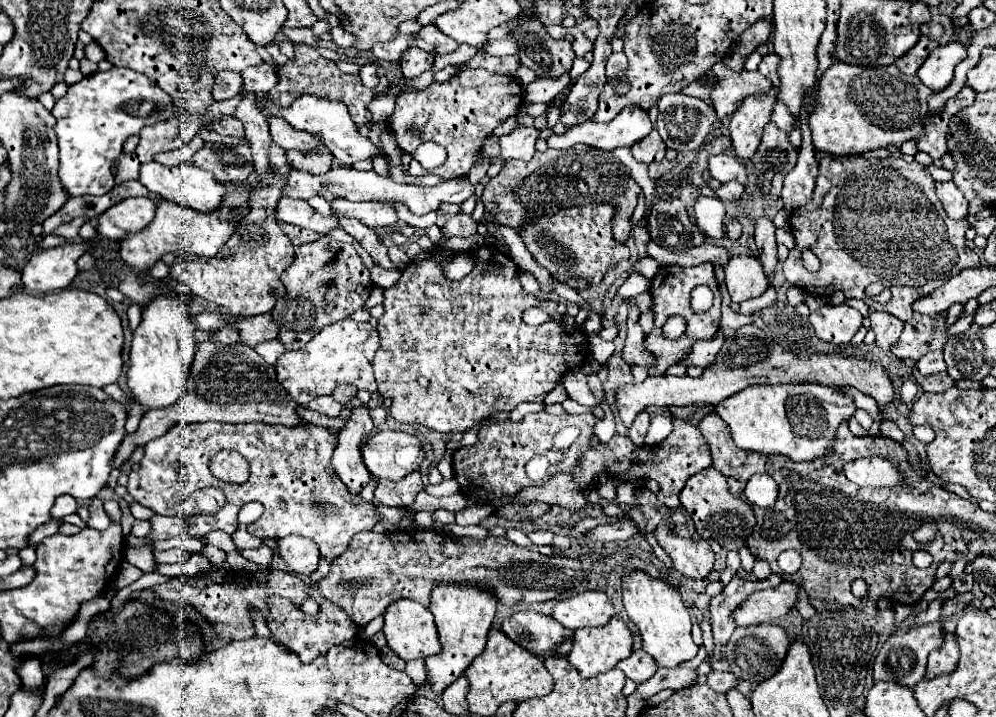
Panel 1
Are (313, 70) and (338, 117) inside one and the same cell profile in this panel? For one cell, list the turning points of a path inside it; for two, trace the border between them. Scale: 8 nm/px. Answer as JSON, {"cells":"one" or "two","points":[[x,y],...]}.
{"cells":"two","points":[[270,104],[286,109],[298,98],[305,95],[316,95],[329,101],[342,101],[347,105],[348,112],[352,115],[352,120],[359,125]]}

